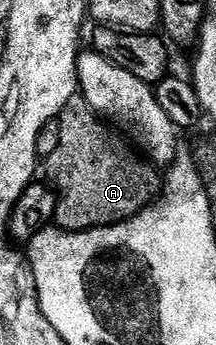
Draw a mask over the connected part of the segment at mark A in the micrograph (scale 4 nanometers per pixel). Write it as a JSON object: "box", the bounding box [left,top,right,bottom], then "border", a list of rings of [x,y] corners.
{"box":[45,94,152,232],"border":[[[76,94],[57,117],[59,123],[60,141],[57,148],[45,157],[47,172],[51,175],[57,189],[57,203],[54,212],[54,223],[65,232],[88,232],[90,228],[108,228],[111,224],[119,224],[122,220],[130,220],[137,212],[152,203],[151,188],[143,177],[137,161],[131,157],[131,152],[115,140],[115,136],[106,128],[104,121],[97,116],[83,100],[82,95]]]}

